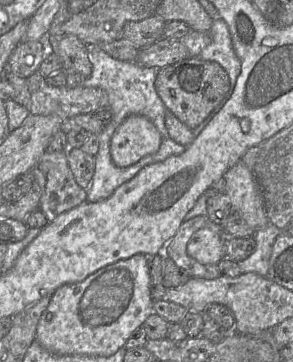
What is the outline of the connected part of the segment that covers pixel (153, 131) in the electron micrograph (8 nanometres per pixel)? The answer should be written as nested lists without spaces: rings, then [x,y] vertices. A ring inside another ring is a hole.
[[[130,115],[111,138],[111,159],[119,168],[129,167],[143,157],[156,153],[162,140],[161,133],[148,118]]]

